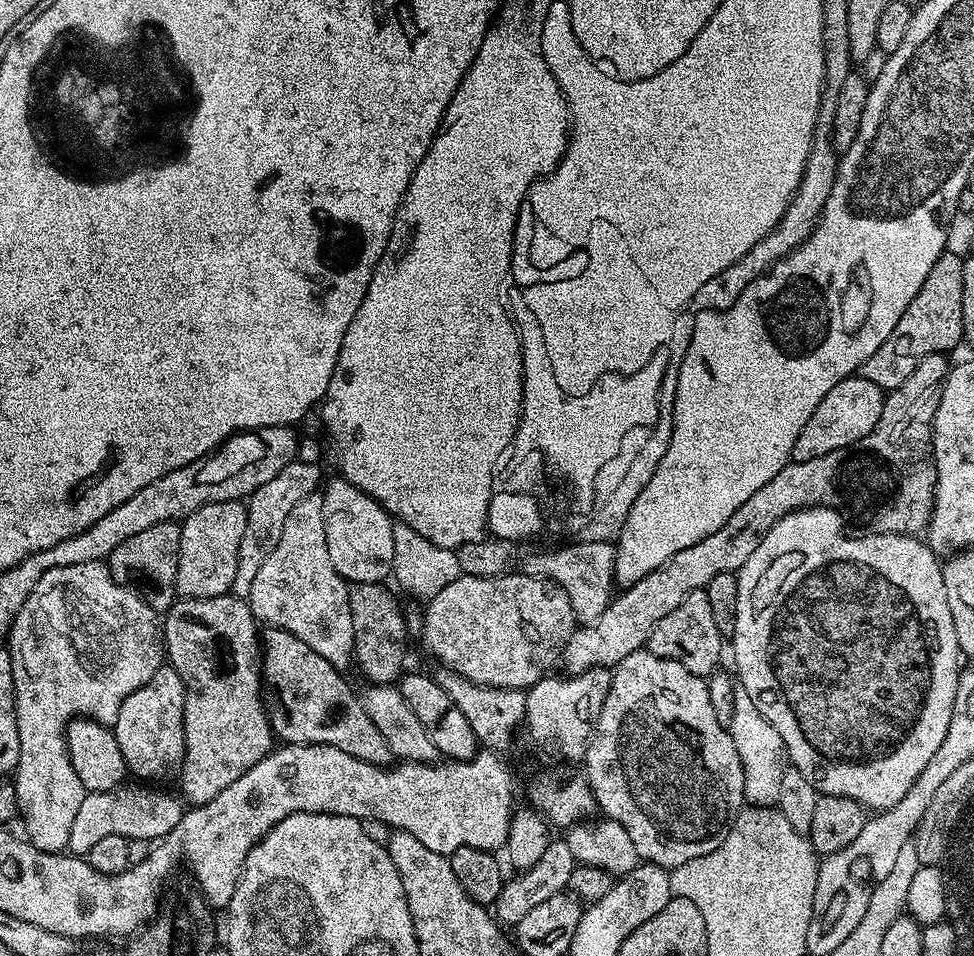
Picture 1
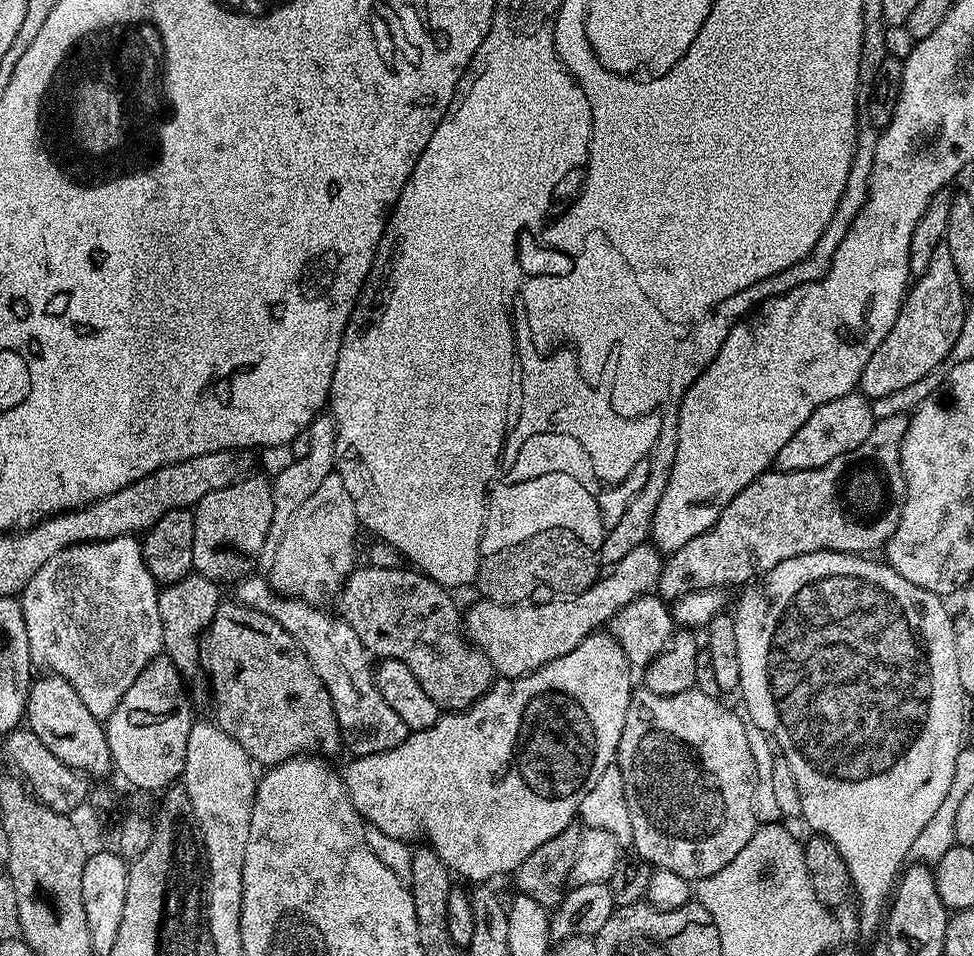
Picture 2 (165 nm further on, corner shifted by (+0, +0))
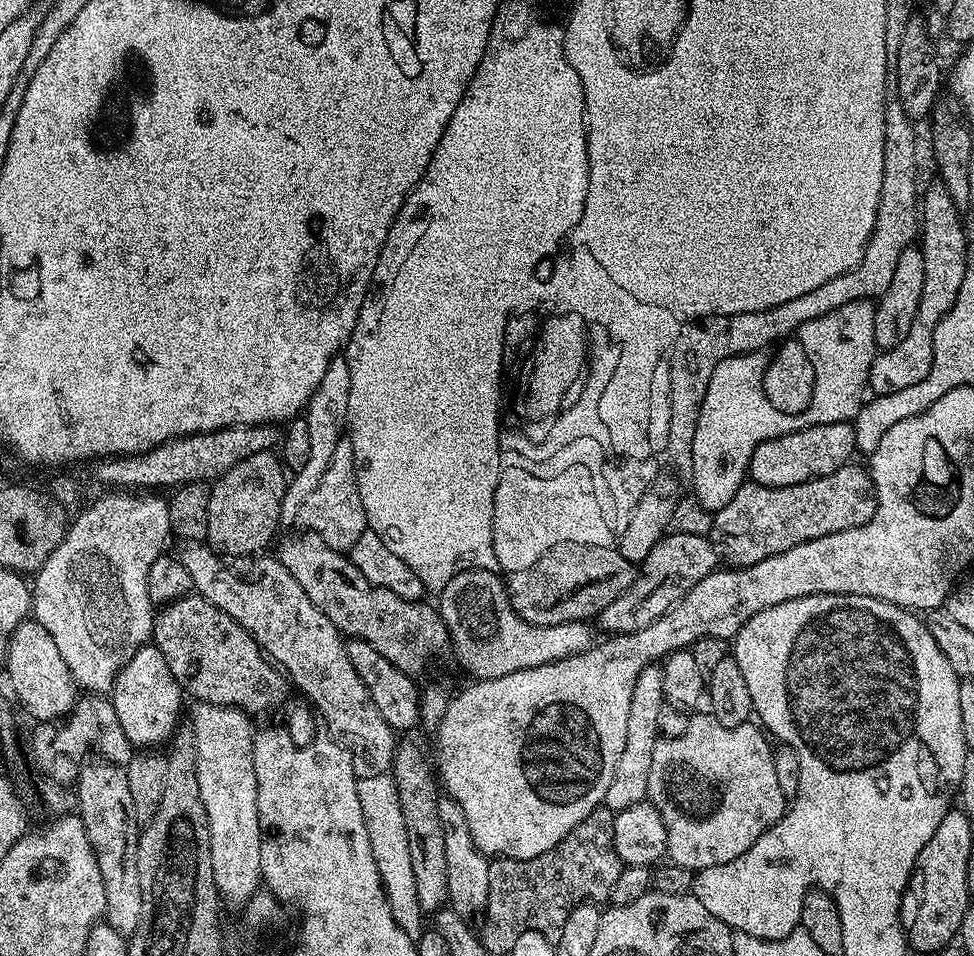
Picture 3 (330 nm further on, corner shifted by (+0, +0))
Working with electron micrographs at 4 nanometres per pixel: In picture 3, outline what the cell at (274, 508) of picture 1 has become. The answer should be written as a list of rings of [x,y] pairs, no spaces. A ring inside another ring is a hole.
[[[343,355],[334,357],[329,362],[326,374],[322,374],[322,382],[318,382],[318,390],[312,392],[308,400],[308,407],[302,418],[306,426],[310,426],[310,459],[302,470],[298,470],[287,481],[284,497],[282,498],[282,510],[280,511],[280,528],[288,530],[291,524],[298,521],[298,510],[302,510],[302,502],[306,502],[309,494],[314,494],[314,486],[322,482],[322,474],[330,466],[330,458],[334,458],[334,449],[345,435],[348,423],[348,403],[350,402],[350,365]]]

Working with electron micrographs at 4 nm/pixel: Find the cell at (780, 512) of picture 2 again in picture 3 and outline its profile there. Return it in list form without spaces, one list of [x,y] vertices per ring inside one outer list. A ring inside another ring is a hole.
[[[849,462],[834,470],[834,474],[798,486],[771,488],[745,482],[738,494],[711,517],[710,536],[719,555],[723,559],[725,556],[731,567],[745,568],[802,542],[870,523],[876,509],[876,491],[867,467],[856,463]]]

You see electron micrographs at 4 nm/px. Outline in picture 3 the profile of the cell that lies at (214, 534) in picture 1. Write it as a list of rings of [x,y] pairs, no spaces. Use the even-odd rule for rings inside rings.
[[[272,450],[253,454],[227,470],[211,485],[208,547],[225,558],[231,558],[260,552],[272,539],[275,541],[285,487],[286,469],[279,455]]]

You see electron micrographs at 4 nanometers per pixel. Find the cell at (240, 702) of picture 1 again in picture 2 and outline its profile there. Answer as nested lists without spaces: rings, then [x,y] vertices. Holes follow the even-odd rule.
[[[190,574],[159,589],[158,618],[162,622],[163,651],[185,678],[202,672],[201,640],[222,602],[220,588],[221,585],[217,581],[207,580],[199,574]]]

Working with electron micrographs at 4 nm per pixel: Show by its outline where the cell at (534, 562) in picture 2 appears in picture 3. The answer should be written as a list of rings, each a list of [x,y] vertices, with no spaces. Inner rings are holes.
[[[564,542],[556,543],[527,571],[509,573],[506,578],[508,597],[512,609],[524,621],[542,628],[554,625],[581,623],[595,619],[602,609],[622,594],[633,583],[636,577],[635,565],[620,553],[614,546],[590,546],[588,543]]]

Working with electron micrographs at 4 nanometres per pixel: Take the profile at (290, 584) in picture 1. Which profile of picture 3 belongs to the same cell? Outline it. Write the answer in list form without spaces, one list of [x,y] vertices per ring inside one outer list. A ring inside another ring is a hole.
[[[341,438],[334,449],[334,458],[330,458],[330,466],[326,474],[322,474],[322,482],[314,486],[314,494],[302,502],[302,510],[298,510],[298,524],[301,529],[316,532],[326,546],[336,552],[347,553],[362,537],[368,528],[368,519],[362,510],[362,498],[358,494],[358,478],[354,466],[354,450],[346,438]]]

